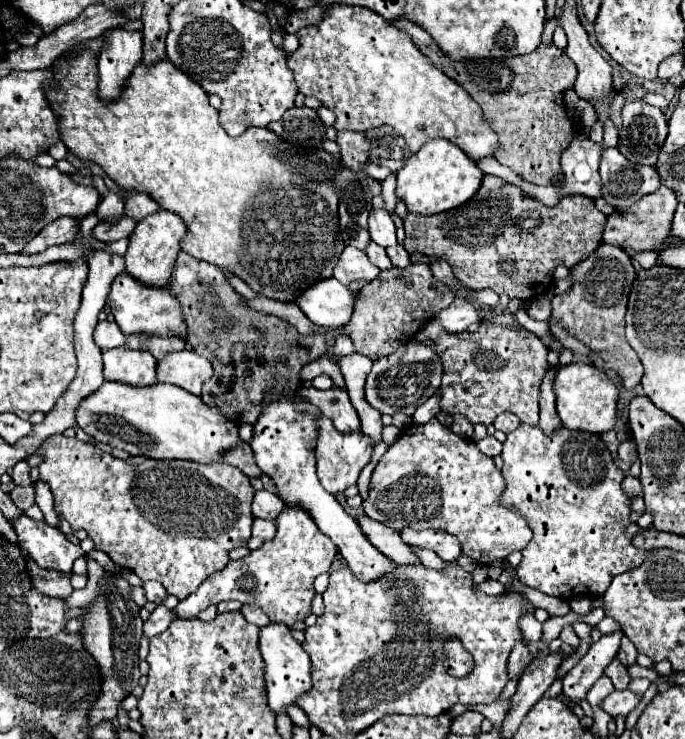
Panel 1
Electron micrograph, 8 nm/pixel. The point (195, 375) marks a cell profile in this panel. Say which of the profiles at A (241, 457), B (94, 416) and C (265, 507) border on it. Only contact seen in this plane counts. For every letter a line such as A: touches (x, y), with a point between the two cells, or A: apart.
A: apart
B: touches (180, 387)
C: apart

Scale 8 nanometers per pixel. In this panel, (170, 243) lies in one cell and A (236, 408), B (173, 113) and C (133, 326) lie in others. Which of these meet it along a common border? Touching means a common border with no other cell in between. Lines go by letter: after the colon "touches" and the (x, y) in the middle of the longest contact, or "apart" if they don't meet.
A: touches (176, 256)
B: touches (182, 219)
C: touches (140, 281)

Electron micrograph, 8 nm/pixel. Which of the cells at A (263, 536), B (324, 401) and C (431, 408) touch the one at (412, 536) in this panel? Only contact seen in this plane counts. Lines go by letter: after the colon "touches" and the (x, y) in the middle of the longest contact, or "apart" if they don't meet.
A: apart
B: apart
C: apart

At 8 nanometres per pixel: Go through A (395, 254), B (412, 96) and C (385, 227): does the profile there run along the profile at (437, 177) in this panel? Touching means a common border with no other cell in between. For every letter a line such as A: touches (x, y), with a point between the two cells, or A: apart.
A: apart
B: touches (452, 143)
C: apart

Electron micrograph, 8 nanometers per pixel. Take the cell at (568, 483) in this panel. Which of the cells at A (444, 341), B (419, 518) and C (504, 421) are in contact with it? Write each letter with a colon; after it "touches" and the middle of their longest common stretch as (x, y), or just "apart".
A: touches (529, 423)
B: touches (514, 510)
C: touches (514, 430)

